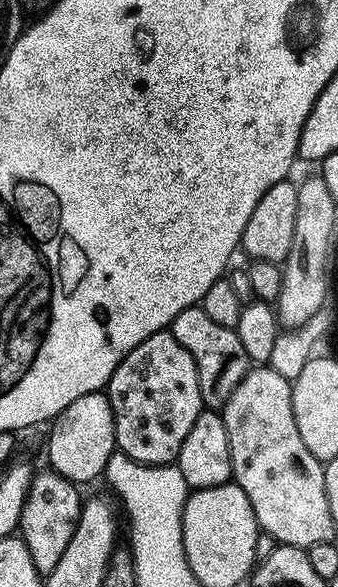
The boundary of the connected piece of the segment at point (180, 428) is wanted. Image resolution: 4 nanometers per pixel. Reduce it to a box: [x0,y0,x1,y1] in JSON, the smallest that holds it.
[106,330,205,465]

